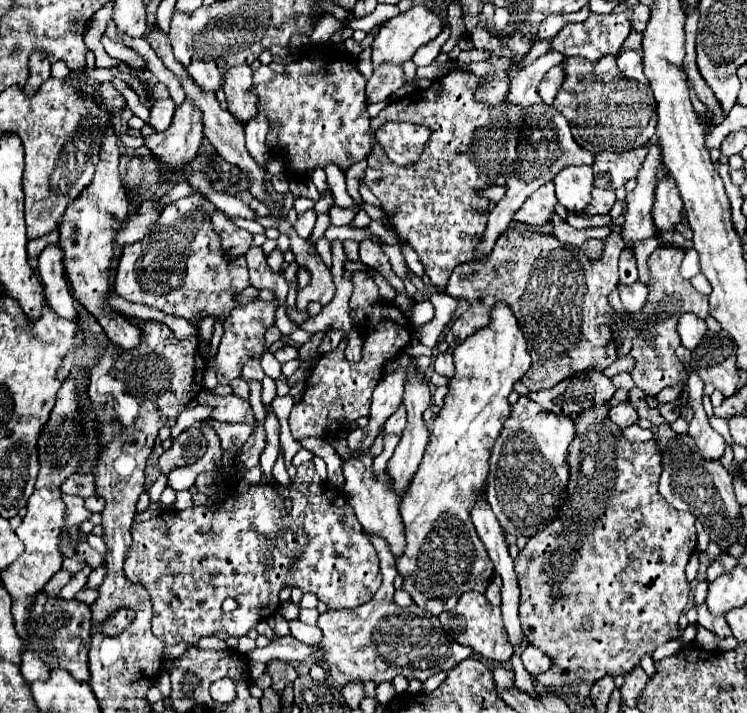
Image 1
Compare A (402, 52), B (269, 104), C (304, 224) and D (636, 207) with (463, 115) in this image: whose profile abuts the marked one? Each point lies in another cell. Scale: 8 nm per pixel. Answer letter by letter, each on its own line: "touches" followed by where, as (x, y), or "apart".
A: apart
B: touches (388, 156)
C: apart
D: apart

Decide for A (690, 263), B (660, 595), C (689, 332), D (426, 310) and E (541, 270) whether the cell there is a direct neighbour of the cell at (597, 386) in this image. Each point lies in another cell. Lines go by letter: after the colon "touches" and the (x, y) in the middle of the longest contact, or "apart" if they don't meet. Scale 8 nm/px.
A: apart
B: touches (592, 406)
C: apart
D: apart
E: touches (567, 377)

